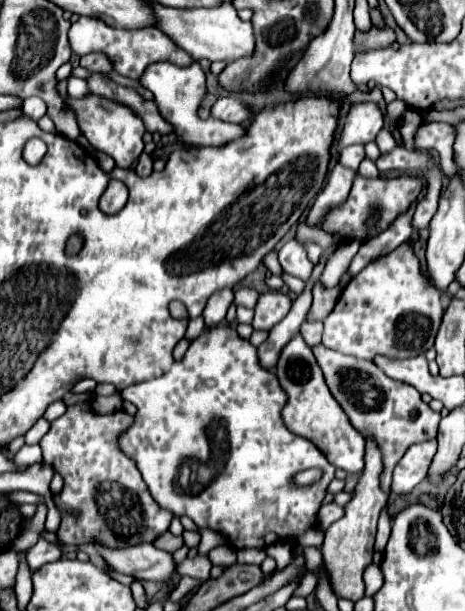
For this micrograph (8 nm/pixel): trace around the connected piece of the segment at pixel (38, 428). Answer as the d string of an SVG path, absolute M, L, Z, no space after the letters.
M40 417L32 427L30 427L30 431L24 435L26 437L26 443L38 443L46 433L48 433L48 421L44 419L44 417Z

